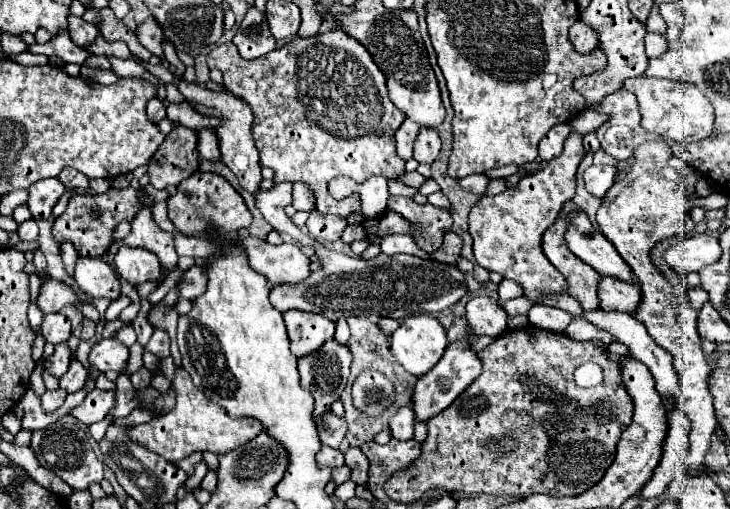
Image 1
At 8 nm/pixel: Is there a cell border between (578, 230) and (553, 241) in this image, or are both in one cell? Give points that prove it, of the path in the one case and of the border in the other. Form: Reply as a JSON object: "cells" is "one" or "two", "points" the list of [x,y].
{"cells":"two","points":[[569,216],[567,232],[564,236],[567,247],[581,261],[595,269],[600,276]]}

